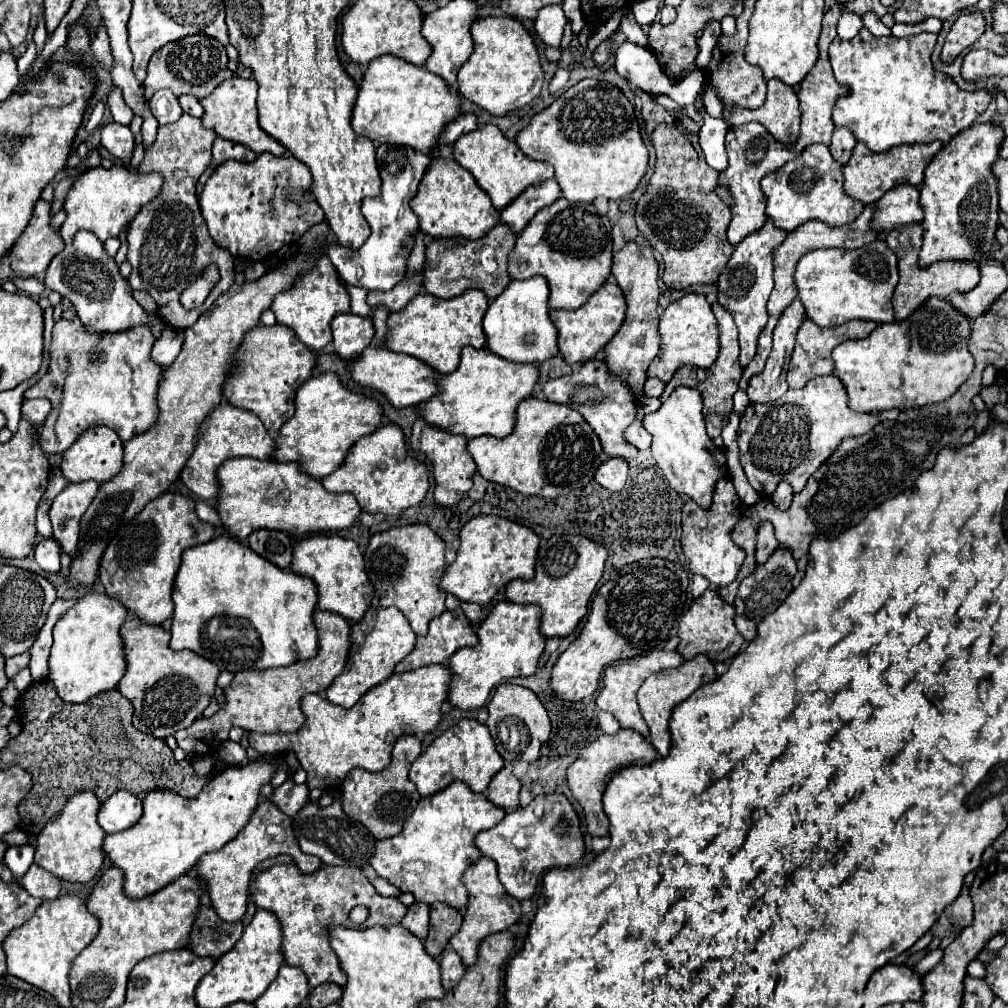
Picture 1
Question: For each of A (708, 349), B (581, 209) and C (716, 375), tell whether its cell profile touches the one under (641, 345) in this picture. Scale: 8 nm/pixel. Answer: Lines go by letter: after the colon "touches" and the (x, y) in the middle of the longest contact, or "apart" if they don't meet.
A: touches (658, 348)
B: touches (611, 264)
C: apart

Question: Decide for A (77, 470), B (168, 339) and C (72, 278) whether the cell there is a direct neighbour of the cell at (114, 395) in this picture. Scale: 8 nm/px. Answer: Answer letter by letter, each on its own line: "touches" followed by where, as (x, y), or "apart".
A: touches (94, 426)
B: touches (154, 359)
C: touches (108, 333)

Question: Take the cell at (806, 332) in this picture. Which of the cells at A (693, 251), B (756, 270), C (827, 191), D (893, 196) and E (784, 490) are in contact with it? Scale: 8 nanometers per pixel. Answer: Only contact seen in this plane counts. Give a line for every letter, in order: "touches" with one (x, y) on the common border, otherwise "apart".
A: apart
B: apart
C: apart
D: apart
E: apart

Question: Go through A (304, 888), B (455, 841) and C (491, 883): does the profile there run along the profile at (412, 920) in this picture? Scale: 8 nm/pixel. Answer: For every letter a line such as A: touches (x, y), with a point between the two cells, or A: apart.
A: touches (403, 916)
B: touches (424, 902)
C: apart

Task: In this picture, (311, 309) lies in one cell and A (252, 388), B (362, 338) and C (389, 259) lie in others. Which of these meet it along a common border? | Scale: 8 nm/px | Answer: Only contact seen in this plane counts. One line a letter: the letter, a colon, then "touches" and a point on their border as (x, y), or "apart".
A: touches (297, 337)
B: touches (331, 327)
C: touches (334, 267)

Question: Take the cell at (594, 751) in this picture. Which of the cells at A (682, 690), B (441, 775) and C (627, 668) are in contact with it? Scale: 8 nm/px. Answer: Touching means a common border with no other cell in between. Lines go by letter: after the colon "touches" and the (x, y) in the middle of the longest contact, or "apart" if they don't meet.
A: touches (653, 746)
B: apart
C: touches (636, 731)

